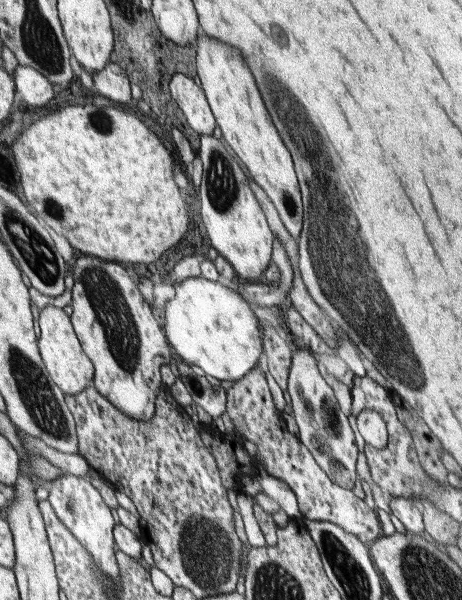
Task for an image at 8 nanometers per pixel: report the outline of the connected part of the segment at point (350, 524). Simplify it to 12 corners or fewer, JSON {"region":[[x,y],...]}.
{"region":[[256,366],[226,388],[226,414],[300,518],[368,544],[374,510],[336,486],[284,426]]}

